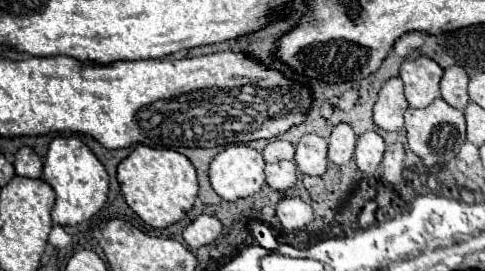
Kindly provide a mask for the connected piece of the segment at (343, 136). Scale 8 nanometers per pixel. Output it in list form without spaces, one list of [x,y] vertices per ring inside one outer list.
[[[337,124],[329,136],[329,160],[333,164],[347,164],[353,158],[357,136],[349,124]]]

